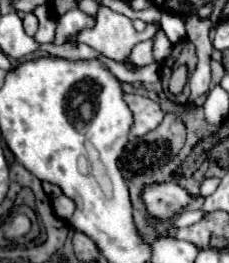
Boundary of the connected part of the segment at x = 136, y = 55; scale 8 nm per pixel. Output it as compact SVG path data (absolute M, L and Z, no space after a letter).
M147 39L143 43L137 43L131 51L131 59L137 67L145 67L153 63L153 43L155 39Z

